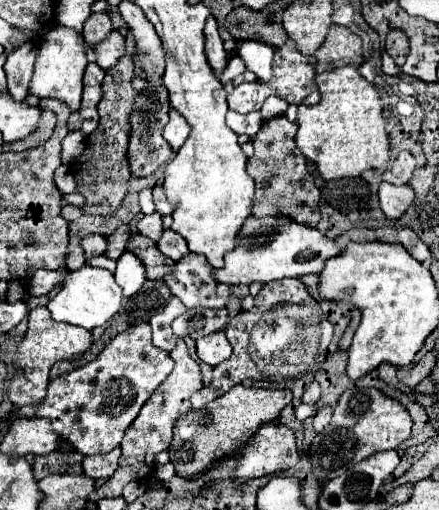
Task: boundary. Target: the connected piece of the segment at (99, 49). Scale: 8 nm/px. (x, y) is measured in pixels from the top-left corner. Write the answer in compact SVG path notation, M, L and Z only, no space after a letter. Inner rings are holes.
M112 30L104 40L102 44L96 44L94 46L94 54L96 54L96 62L108 70L112 68L120 56L124 54L124 36L118 32L118 30Z

